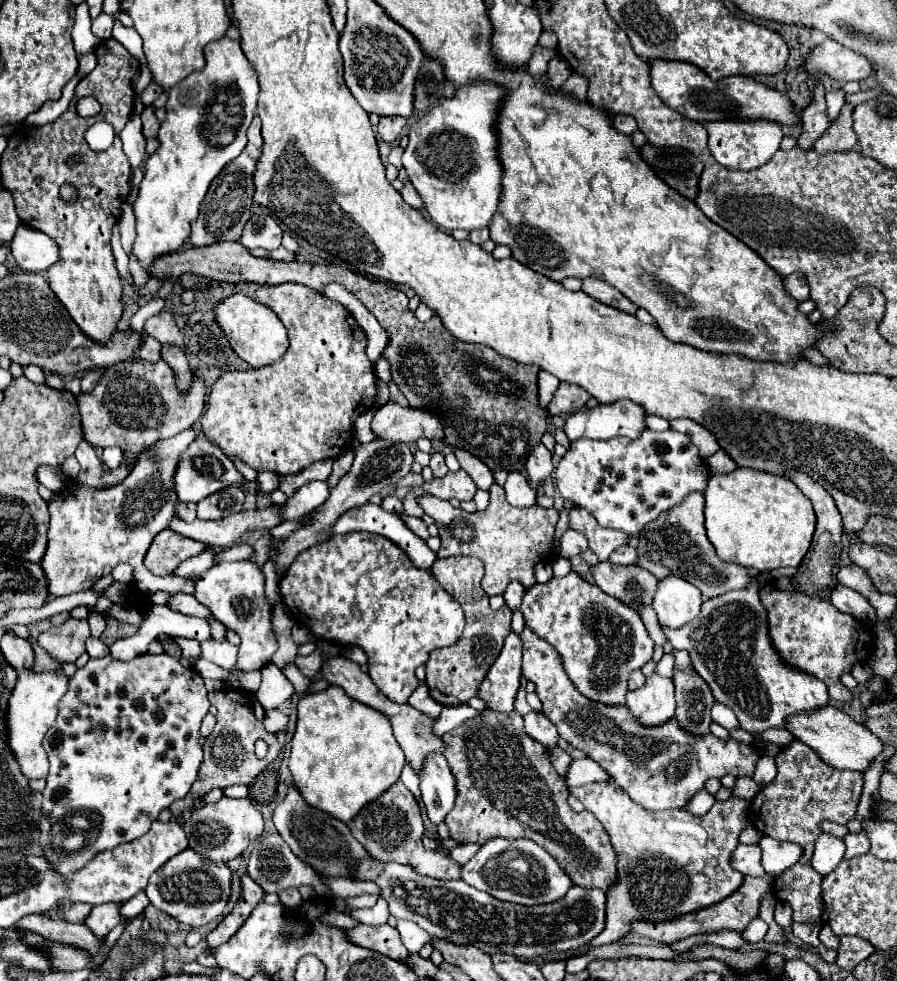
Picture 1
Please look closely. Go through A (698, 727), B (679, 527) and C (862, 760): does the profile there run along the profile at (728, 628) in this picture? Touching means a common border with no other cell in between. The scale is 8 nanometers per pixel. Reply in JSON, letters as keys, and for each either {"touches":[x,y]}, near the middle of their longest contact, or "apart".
{"A":{"touches":[706,683]},"B":{"touches":[728,590]},"C":{"touches":[804,712]}}

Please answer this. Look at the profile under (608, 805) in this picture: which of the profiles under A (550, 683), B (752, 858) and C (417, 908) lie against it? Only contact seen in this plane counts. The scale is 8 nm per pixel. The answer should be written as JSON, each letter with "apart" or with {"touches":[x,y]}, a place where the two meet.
{"A":{"touches":[638,802]},"B":{"touches":[731,865]},"C":{"touches":[605,920]}}

